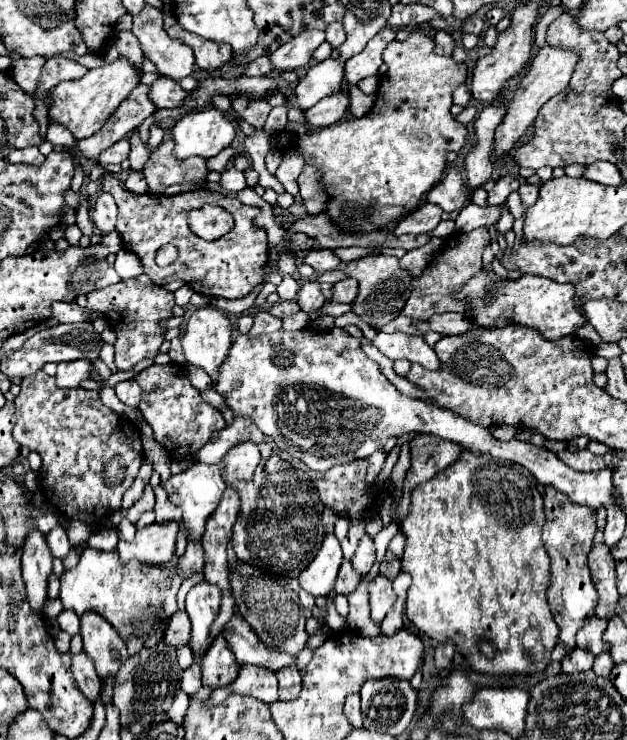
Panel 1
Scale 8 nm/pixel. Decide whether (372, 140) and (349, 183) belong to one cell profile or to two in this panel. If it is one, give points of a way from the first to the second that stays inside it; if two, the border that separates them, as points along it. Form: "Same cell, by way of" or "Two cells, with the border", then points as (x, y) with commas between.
Same cell, by way of (347, 170)

